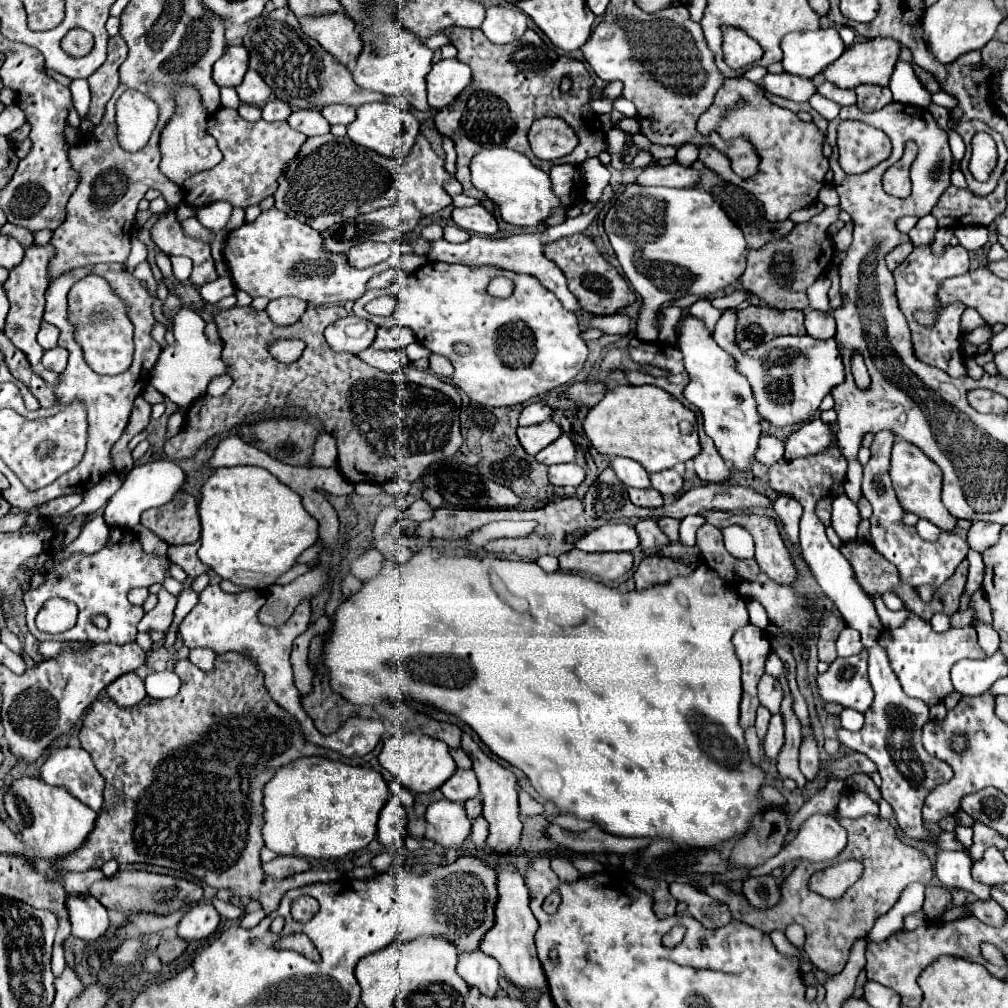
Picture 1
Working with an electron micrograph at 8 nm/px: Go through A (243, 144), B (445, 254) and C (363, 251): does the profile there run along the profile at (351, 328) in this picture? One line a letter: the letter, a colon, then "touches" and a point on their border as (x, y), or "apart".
A: apart
B: apart
C: apart

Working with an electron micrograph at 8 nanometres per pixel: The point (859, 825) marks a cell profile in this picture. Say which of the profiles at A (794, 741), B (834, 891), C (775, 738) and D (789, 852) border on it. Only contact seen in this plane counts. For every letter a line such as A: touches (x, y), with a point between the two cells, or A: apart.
A: apart
B: touches (847, 890)
C: apart
D: touches (846, 836)

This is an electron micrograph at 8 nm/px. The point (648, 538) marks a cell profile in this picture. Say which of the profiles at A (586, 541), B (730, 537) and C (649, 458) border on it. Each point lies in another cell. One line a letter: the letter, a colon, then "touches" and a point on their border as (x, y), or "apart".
A: touches (637, 535)
B: apart
C: apart

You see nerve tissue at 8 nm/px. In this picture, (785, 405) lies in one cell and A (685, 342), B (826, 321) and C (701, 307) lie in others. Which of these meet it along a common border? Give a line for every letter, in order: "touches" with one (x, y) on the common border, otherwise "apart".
A: touches (740, 374)
B: touches (819, 338)
C: touches (717, 321)

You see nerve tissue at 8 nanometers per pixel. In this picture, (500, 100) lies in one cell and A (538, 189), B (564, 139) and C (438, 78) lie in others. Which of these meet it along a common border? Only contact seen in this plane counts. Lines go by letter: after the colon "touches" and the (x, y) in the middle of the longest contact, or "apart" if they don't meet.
A: touches (480, 151)
B: touches (559, 117)
C: touches (467, 86)

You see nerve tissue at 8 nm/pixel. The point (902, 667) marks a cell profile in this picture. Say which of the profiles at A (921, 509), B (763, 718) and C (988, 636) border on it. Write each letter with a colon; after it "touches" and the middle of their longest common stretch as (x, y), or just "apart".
A: apart
B: apart
C: touches (977, 641)

